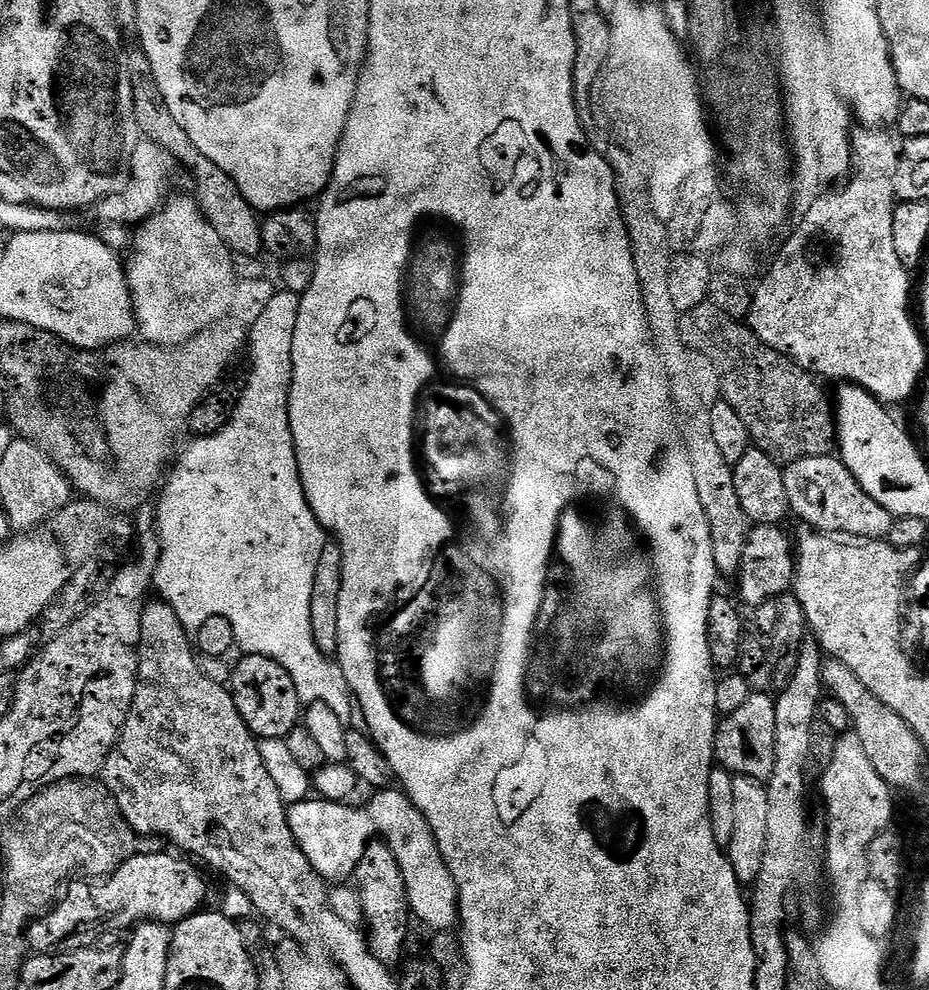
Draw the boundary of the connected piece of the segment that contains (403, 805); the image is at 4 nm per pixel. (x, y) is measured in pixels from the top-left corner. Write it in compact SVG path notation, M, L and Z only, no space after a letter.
M380 790L368 804L364 816L368 824L377 832L379 839L390 846L394 858L398 860L398 870L402 870L402 878L406 882L406 894L408 895L408 906L413 917L416 916L432 932L447 932L457 927L460 918L460 899L454 878L438 850L438 842L430 830L428 820L414 806L414 802L403 791Z

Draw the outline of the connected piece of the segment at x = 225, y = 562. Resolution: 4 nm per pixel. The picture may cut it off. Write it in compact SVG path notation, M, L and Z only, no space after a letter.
M276 290L273 294L273 298L267 303L266 310L259 315L258 320L248 328L248 342L250 345L250 356L252 352L252 373L248 376L248 385L244 388L244 393L238 396L236 400L236 408L232 412L230 422L226 422L226 426L213 436L202 436L193 439L192 445L185 450L180 456L180 461L176 464L176 469L168 476L168 485L164 488L164 493L160 496L160 508L158 507L158 535L160 537L160 561L158 562L158 570L154 577L154 588L157 592L159 599L165 601L172 607L174 614L178 614L178 622L182 622L182 626L189 634L195 633L198 626L202 626L202 622L206 622L206 618L214 618L215 616L221 616L226 618L226 622L230 622L230 626L234 626L234 638L236 639L236 648L241 653L250 656L265 656L270 658L274 662L278 662L278 666L282 666L282 670L286 670L286 674L290 674L290 678L294 678L294 687L298 689L298 698L301 705L307 706L314 702L326 702L326 706L330 706L330 710L334 710L334 714L338 714L338 718L342 718L346 722L351 721L353 712L354 716L354 697L351 688L349 688L346 678L344 677L343 670L340 669L339 663L335 659L329 658L322 654L322 650L318 650L318 645L314 643L314 630L310 630L310 602L312 601L312 595L314 594L314 574L318 570L318 557L322 554L322 546L326 539L326 533L324 528L318 522L318 518L314 514L314 510L310 510L310 502L306 498L304 493L304 487L302 486L302 478L300 477L300 467L298 466L298 458L296 457L296 443L292 437L292 431L290 430L290 414L288 413L288 388L292 384L292 343L294 342L294 326L298 326L298 310L300 309L301 295L298 293L287 292L285 290Z

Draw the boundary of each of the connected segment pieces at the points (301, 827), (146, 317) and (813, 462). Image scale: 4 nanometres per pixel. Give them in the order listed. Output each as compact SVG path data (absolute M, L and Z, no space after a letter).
M307 798L288 809L290 830L310 866L326 882L344 882L355 873L366 843L364 816L352 804L332 803L321 798Z
M191 195L175 196L135 229L134 239L130 244L132 257L126 260L135 331L144 343L161 344L163 348L172 348L186 342L194 338L194 334L206 330L206 326L225 319L230 313L231 299L234 298L238 281L234 262L236 260L204 216L200 205Z
M835 455L818 458L807 456L796 460L784 468L784 477L786 494L792 507L791 515L805 520L809 529L825 534L843 534L864 542L880 542L892 528L892 513L887 512L874 498L870 498L870 494L866 494L844 461Z

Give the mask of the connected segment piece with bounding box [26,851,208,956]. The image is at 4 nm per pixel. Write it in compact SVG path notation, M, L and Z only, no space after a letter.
M162 851L130 858L122 867L117 868L111 876L107 877L103 883L89 882L84 878L69 883L55 907L45 912L40 919L35 920L28 928L26 933L27 947L33 953L41 956L53 956L59 952L73 952L79 948L93 947L99 941L96 940L99 936L104 936L107 932L120 932L123 928L131 930L141 922L175 926L188 916L196 915L205 907L204 899L208 896L208 886L204 882L204 876L195 868L197 865L191 859L180 854L168 855L167 851Z

